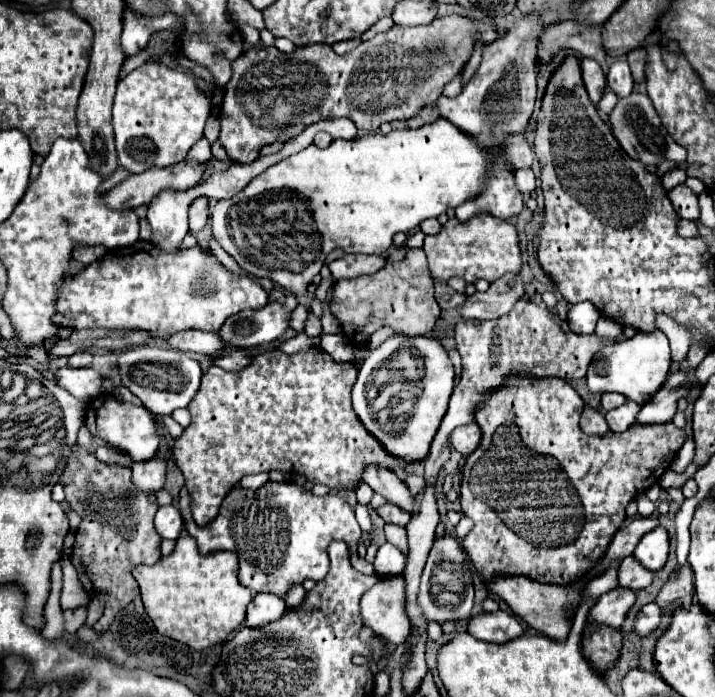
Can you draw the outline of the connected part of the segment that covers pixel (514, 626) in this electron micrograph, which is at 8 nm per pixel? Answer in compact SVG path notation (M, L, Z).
M500 609L496 613L482 613L472 617L468 623L468 633L480 641L502 645L518 639L524 633L524 629L512 613Z

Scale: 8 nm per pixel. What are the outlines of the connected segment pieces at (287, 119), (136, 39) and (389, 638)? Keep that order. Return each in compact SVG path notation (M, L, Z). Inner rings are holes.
M462 15L436 17L428 25L400 27L394 25L388 33L376 35L360 43L346 55L336 55L330 45L304 45L294 53L282 53L276 47L256 45L244 51L232 63L232 79L224 87L222 103L222 129L218 141L228 157L236 163L252 163L260 157L260 149L274 141L288 141L302 133L310 123L334 117L348 117L364 133L378 131L380 123L394 119L410 119L422 107L434 103L442 95L442 87L468 63L476 39L482 43L494 41L496 29Z
M126 9L124 15L124 31L122 31L122 53L126 57L132 57L136 53L140 53L146 45L152 33L168 29L168 27L178 27L178 23L174 21L172 15L164 15L158 19L146 19L140 15L134 15L130 9Z
M402 575L382 577L360 601L364 627L370 627L386 643L406 643L410 619L406 613L406 595Z

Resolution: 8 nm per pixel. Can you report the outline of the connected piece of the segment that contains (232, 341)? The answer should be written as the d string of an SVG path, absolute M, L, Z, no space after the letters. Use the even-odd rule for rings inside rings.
M288 295L284 305L272 301L258 311L250 311L250 309L240 311L228 317L216 333L224 343L236 349L248 349L248 347L272 343L274 339L280 339L282 333L286 331L288 315L296 305L298 299L294 295Z

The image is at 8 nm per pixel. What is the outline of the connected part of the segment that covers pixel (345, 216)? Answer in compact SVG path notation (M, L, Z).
M444 117L418 129L394 129L388 135L374 133L350 141L334 139L326 149L310 145L268 167L232 199L216 201L210 215L212 235L220 247L252 275L268 277L296 297L306 297L308 285L320 273L330 251L350 249L350 253L364 255L386 253L396 233L412 231L424 219L438 217L478 197L486 185L488 169L496 161L504 161L512 171L532 167L532 145L522 133L510 133L498 149L486 149L476 137L454 127L454 123Z

